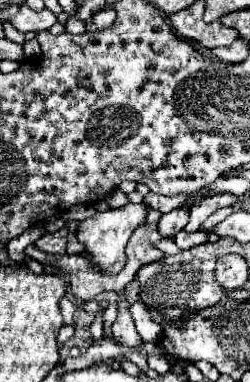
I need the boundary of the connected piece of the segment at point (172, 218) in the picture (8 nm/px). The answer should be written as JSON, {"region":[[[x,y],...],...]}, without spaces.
{"region":[[[175,208],[167,214],[163,214],[163,218],[157,222],[157,228],[161,230],[163,236],[175,236],[179,230],[185,228],[187,222],[189,222],[189,210]]]}

